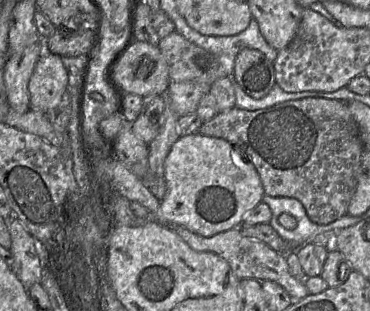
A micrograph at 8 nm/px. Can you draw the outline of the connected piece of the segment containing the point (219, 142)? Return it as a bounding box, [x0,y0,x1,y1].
[150,133,264,237]

